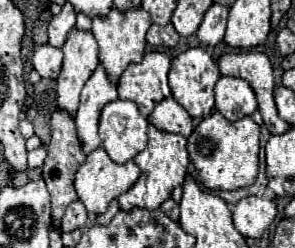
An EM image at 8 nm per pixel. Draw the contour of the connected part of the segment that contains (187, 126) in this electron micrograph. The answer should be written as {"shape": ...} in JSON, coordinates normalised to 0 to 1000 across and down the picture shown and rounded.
{"shape":[[[586,395],[546,403],[505,468],[505,492],[553,532],[641,548],[654,532],[654,484],[620,427],[607,427]]]}

